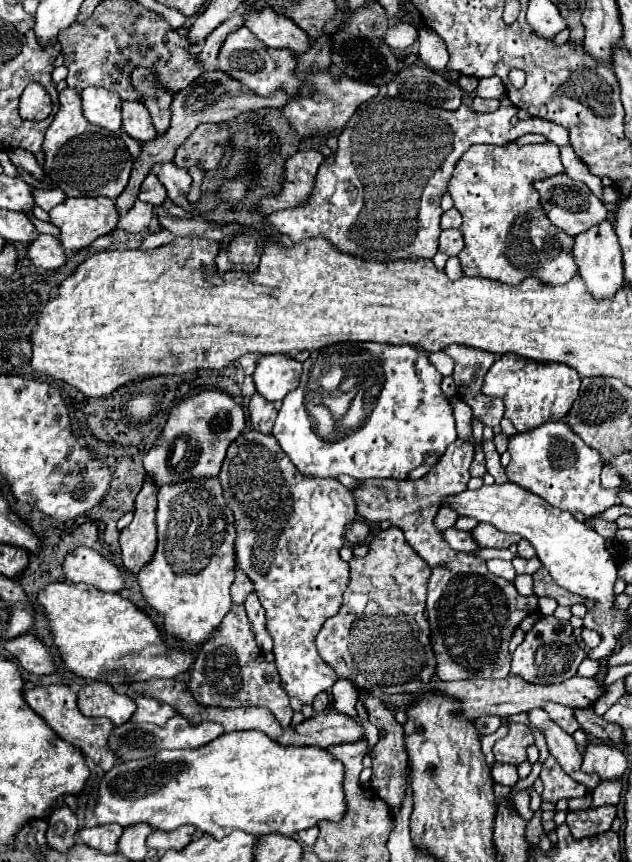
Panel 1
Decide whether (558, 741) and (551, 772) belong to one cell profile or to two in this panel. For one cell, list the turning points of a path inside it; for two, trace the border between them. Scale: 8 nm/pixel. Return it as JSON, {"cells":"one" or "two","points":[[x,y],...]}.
{"cells":"two","points":[[551,755],[558,761],[558,764],[572,779],[586,786],[588,794]]}

